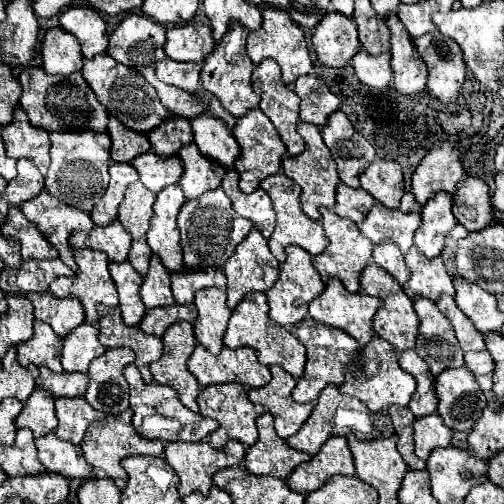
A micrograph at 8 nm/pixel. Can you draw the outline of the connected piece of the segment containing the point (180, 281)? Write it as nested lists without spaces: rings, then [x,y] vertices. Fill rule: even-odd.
[[[183,268],[179,274],[171,276],[171,290],[177,304],[193,304],[195,292],[203,288],[227,288],[227,278],[221,270],[209,270],[209,272],[189,272],[189,268]]]

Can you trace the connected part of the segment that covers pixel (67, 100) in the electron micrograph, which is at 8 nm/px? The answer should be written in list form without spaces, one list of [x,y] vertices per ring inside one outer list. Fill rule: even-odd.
[[[25,68],[19,74],[19,82],[23,88],[21,106],[25,108],[29,122],[37,128],[43,128],[47,132],[83,132],[83,130],[95,130],[95,132],[107,132],[107,110],[97,100],[89,84],[83,80],[83,76],[77,72],[73,76],[51,76],[43,68]]]

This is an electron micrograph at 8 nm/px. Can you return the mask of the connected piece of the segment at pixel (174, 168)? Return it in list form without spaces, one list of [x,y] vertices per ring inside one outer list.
[[[145,152],[145,156],[137,156],[131,160],[135,170],[139,172],[141,182],[151,192],[161,192],[165,186],[177,184],[181,178],[181,160],[177,156],[169,156],[169,160],[155,156],[153,152]]]

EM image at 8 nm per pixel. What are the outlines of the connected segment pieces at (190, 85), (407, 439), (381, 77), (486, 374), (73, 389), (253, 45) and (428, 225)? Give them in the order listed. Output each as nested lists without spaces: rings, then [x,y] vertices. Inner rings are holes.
[[[161,60],[161,64],[155,64],[157,78],[165,84],[177,86],[185,92],[195,92],[199,88],[199,72],[201,66],[193,62],[175,62],[175,60]]]
[[[391,406],[389,408],[389,416],[393,420],[393,428],[395,428],[395,434],[399,436],[399,442],[397,442],[397,448],[403,456],[403,460],[407,462],[407,466],[411,470],[425,470],[427,464],[415,456],[413,452],[413,422],[415,422],[415,416],[409,408],[397,408],[397,406]]]
[[[359,52],[353,58],[353,68],[357,78],[371,88],[387,88],[391,78],[393,78],[393,68],[391,68],[391,52],[383,52],[381,56],[369,56],[367,52]]]
[[[487,350],[483,352],[467,352],[465,354],[465,366],[473,372],[477,384],[481,386],[483,394],[491,398],[491,376],[493,376],[493,358],[489,356]]]
[[[41,366],[41,376],[39,376],[39,386],[47,392],[51,392],[55,398],[75,398],[75,396],[85,396],[89,376],[87,374],[55,374],[49,368]]]
[[[267,8],[263,10],[263,24],[259,30],[249,32],[247,36],[247,54],[251,62],[257,66],[261,64],[263,58],[273,58],[283,72],[283,82],[291,86],[299,76],[311,72],[311,60],[309,60],[309,50],[303,38],[303,30],[289,20],[289,16],[277,8]]]
[[[437,192],[437,196],[433,196],[421,210],[423,224],[415,232],[415,246],[423,256],[427,258],[441,256],[445,236],[449,234],[449,230],[457,226],[451,206],[453,206],[451,196],[447,192]]]

